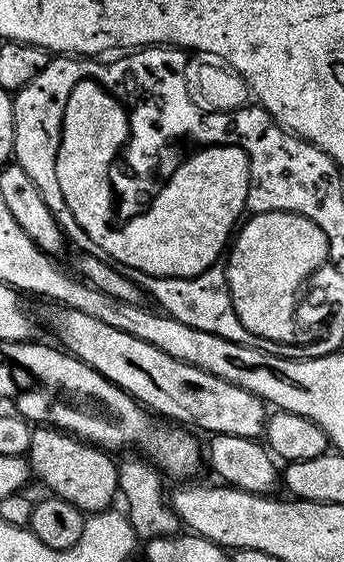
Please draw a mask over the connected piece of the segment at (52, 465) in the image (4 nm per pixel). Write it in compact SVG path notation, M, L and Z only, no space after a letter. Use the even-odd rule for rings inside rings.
M37 427L29 435L27 460L32 476L46 485L52 496L71 503L82 513L92 515L110 508L118 496L117 461L106 450L82 441L60 429Z

